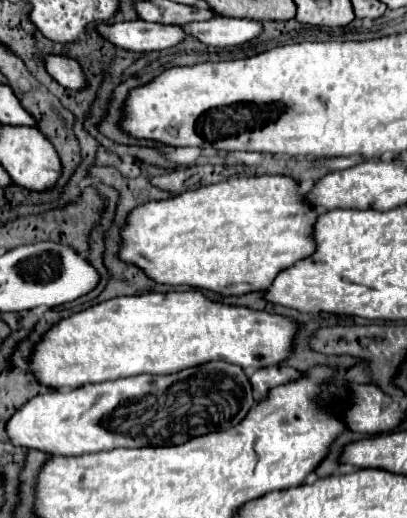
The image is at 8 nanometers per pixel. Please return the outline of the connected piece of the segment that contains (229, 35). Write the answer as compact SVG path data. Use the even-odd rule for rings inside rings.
M212 17L210 21L202 23L188 23L184 29L198 41L214 47L230 47L230 45L242 45L246 41L256 39L264 25L262 21L250 21L250 19L234 19L234 17Z

